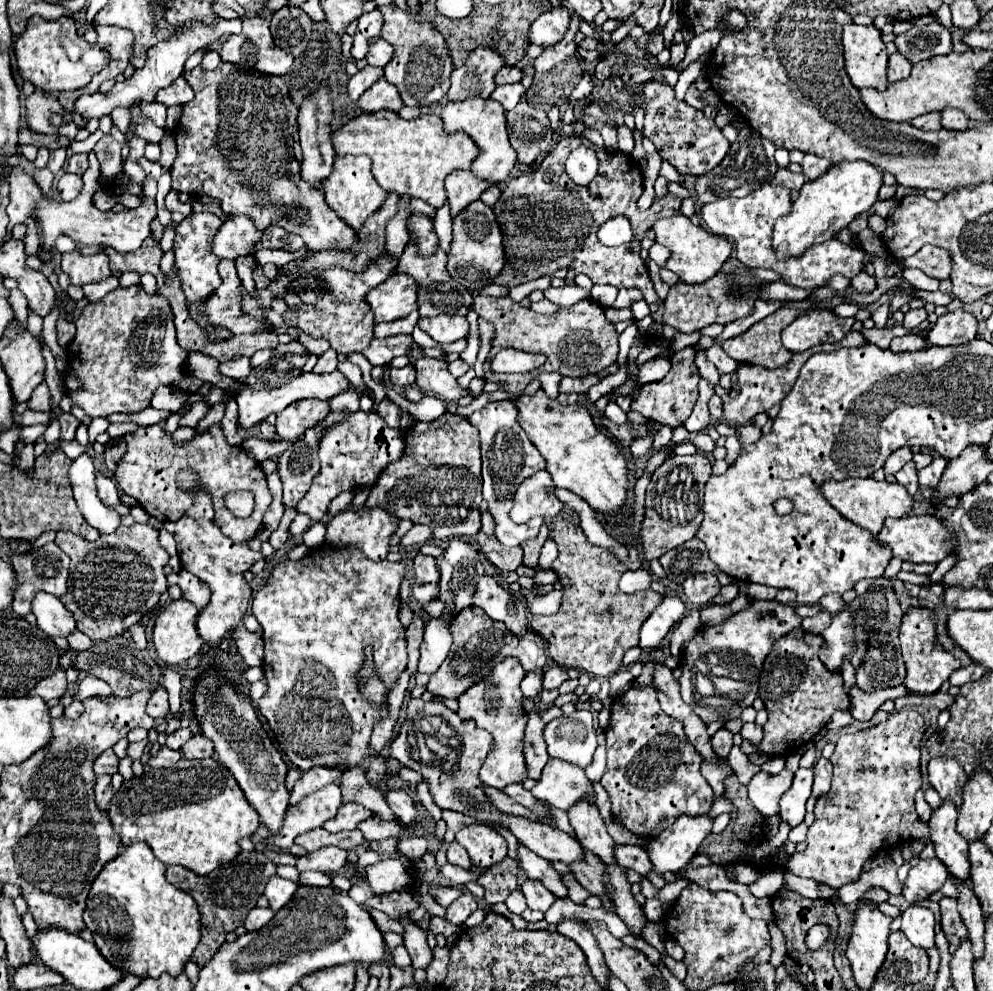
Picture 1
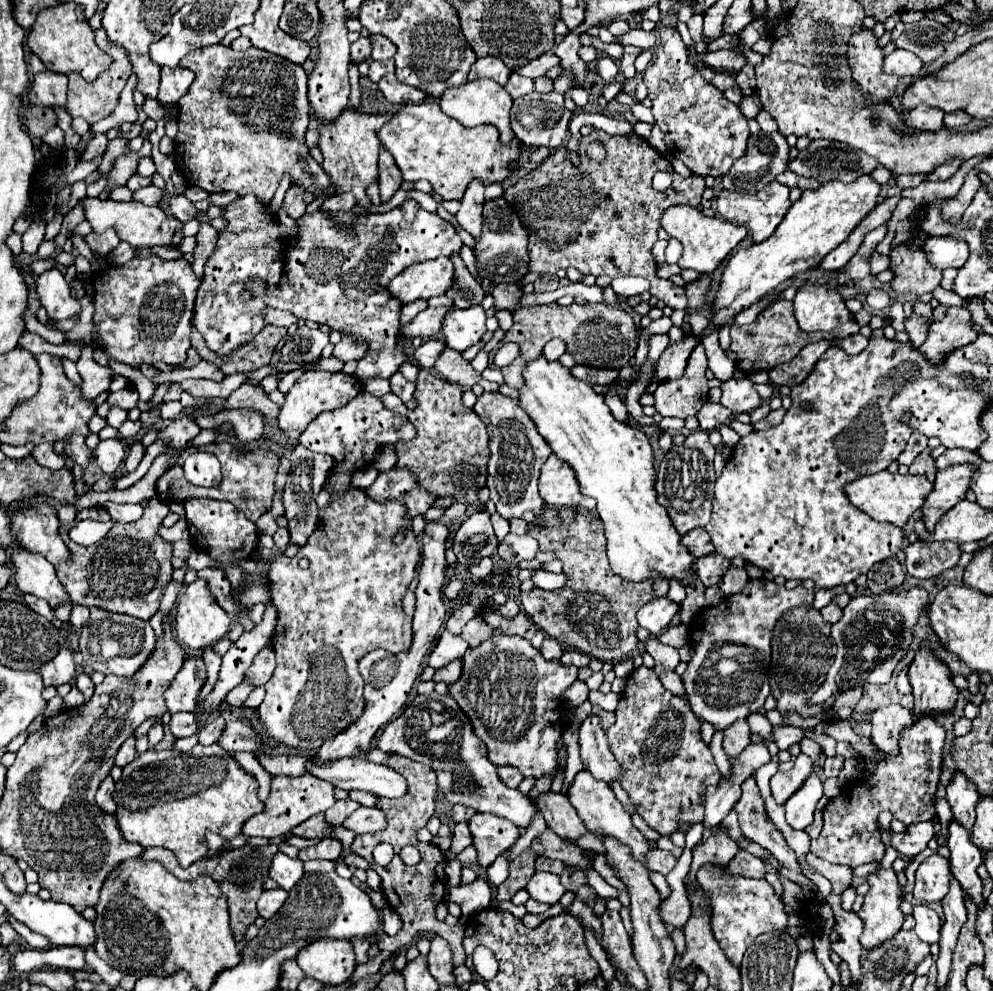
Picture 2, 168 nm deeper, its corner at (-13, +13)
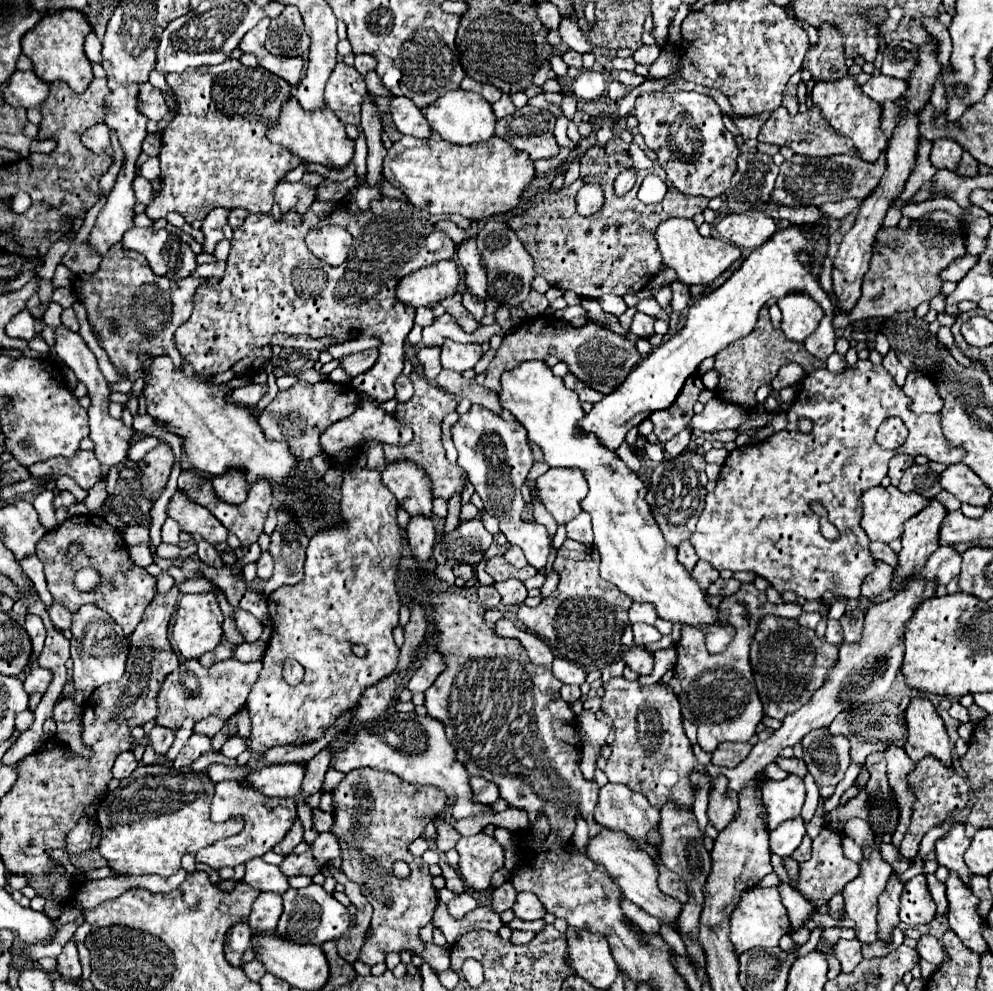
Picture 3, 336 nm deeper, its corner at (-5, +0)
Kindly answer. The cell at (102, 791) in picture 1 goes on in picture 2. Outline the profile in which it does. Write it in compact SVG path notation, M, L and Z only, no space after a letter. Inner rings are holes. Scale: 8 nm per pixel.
M108 775L102 783L100 783L100 789L96 793L96 803L102 811L106 813L116 813L116 803L112 799L112 791L114 791L114 779Z

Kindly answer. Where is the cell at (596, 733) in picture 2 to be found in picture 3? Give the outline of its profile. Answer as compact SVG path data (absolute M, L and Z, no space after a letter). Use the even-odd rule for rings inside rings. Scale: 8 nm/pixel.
M606 784L604 788L600 788L598 806L594 810L594 820L612 832L626 834L628 838L634 840L636 850L644 850L644 846L648 844L648 830L656 830L660 826L660 810L654 808L646 800L644 794L632 792L624 784Z

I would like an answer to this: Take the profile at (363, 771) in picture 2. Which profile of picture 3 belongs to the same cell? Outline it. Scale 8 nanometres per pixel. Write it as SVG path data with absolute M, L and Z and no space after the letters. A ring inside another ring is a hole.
M274 764L260 770L252 770L240 782L252 784L266 796L294 796L300 792L304 772L304 764Z

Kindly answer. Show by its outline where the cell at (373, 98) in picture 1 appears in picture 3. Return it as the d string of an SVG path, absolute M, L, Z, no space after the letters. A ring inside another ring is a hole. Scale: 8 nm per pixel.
M392 96L390 98L390 114L392 114L392 120L394 120L396 128L404 136L428 138L430 132L432 132L430 126L428 126L428 120L422 114L422 110L416 108L416 104L412 104L412 100L408 100L408 98Z

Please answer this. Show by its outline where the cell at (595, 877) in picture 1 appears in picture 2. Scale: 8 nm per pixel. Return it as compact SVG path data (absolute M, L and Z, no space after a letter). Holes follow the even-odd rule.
M546 791L534 797L536 807L540 807L540 813L546 819L546 825L564 841L576 843L582 835L588 833L584 823L580 823L580 817L576 815L576 809L570 805L568 797L562 793Z

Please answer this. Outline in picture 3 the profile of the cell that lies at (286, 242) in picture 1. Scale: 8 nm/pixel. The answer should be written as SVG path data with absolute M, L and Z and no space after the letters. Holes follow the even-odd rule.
M280 180L276 184L276 202L280 204L282 212L306 212L310 204L316 200L316 190L304 182L288 182Z

